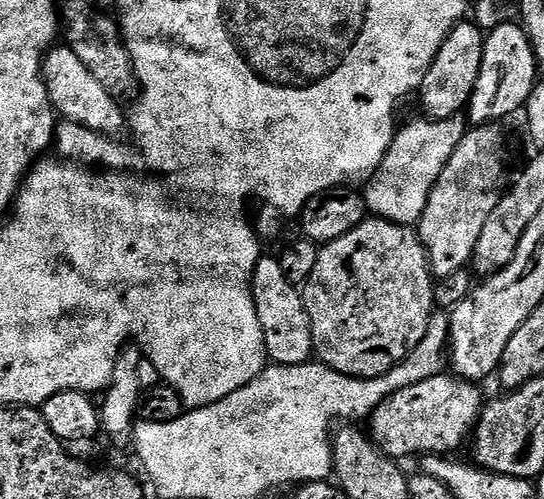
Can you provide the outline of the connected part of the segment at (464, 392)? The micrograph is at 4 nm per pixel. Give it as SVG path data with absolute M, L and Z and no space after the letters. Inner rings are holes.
M447 371L439 372L433 378L425 379L415 386L405 387L397 391L391 397L384 399L379 406L374 409L369 417L371 429L370 436L376 445L387 454L388 457L404 459L410 453L423 453L422 455L443 455L447 449L455 449L463 440L470 438L475 431L475 425L479 421L479 415L483 411L485 396L471 381L466 381L463 377L450 377Z

